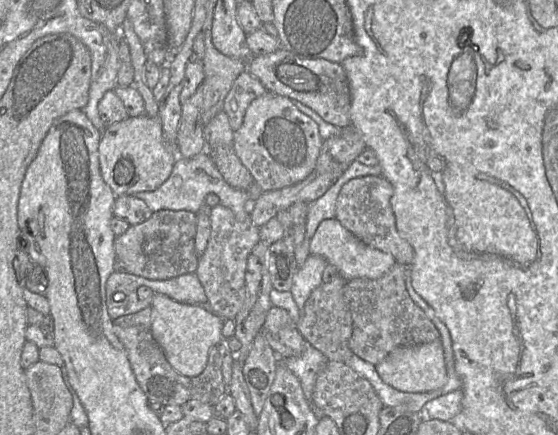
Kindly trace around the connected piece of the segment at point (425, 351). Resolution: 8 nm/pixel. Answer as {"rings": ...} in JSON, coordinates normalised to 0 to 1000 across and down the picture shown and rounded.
{"rings":[[[792,784],[711,798],[674,841],[683,871],[701,890],[731,903],[762,903],[792,892],[803,874]]]}

